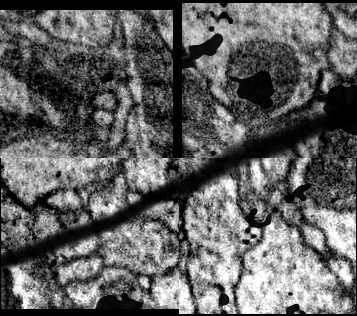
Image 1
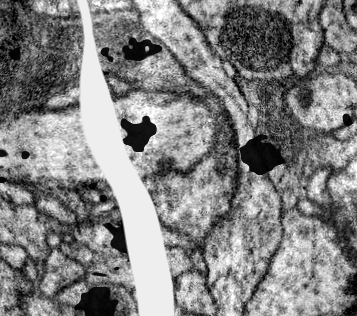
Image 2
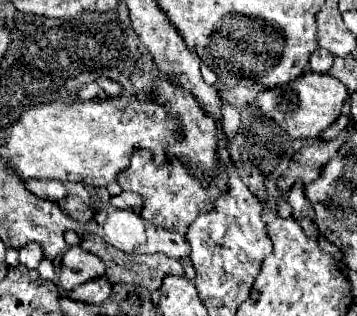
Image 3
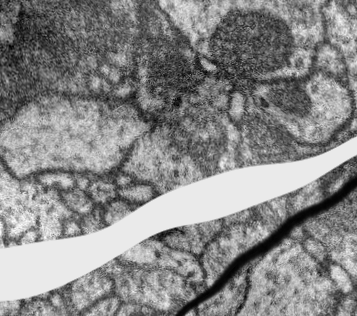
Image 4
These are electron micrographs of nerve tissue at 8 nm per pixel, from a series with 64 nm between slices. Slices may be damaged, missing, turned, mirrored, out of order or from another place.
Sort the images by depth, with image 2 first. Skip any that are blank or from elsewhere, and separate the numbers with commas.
2, 3, 4, 1

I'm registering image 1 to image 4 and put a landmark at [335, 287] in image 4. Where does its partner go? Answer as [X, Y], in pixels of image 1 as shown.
[342, 280]

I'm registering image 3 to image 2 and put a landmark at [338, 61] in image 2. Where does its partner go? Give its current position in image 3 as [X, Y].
[331, 63]

